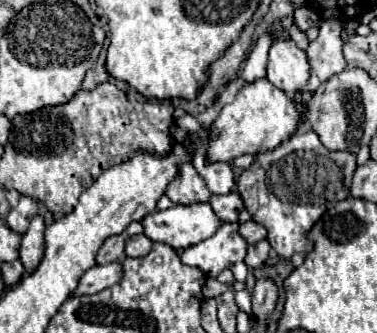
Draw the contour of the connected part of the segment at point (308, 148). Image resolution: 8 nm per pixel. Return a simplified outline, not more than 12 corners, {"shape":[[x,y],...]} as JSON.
{"shape":[[313,131],[259,153],[237,187],[279,257],[349,195],[353,153]]}

